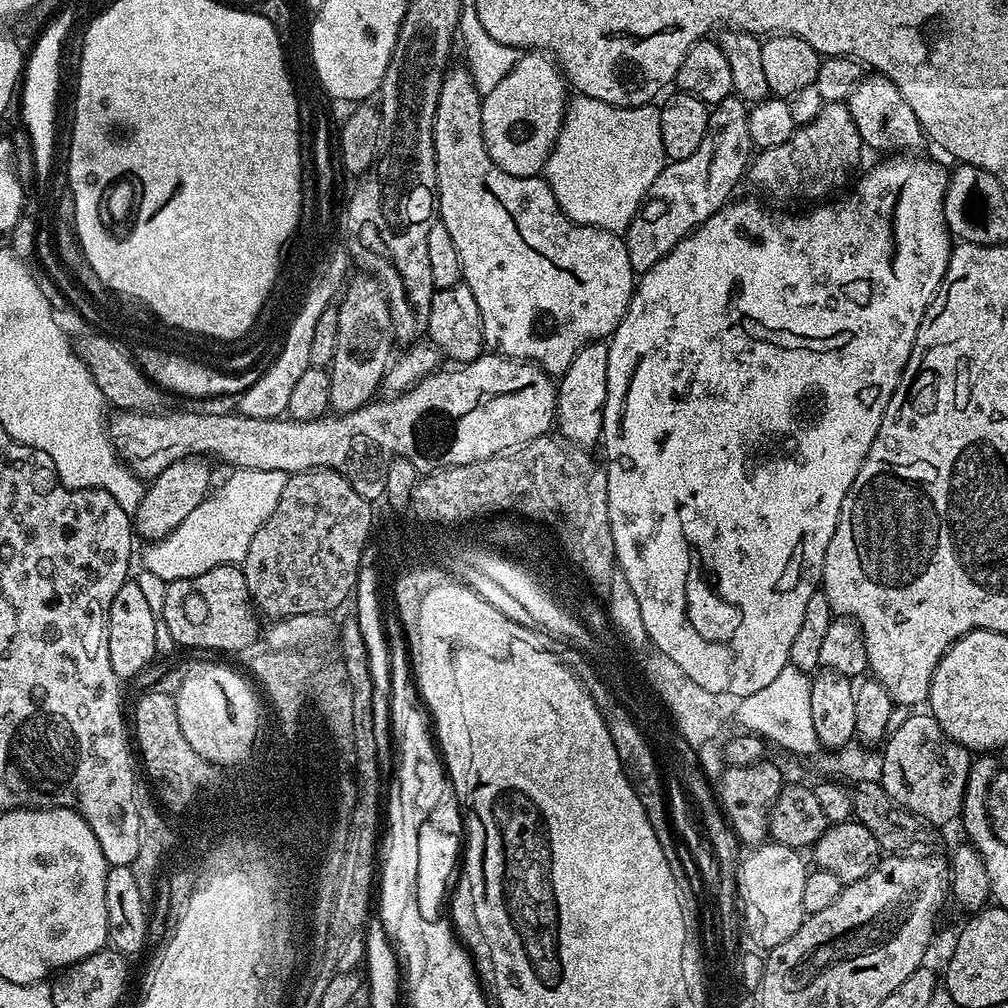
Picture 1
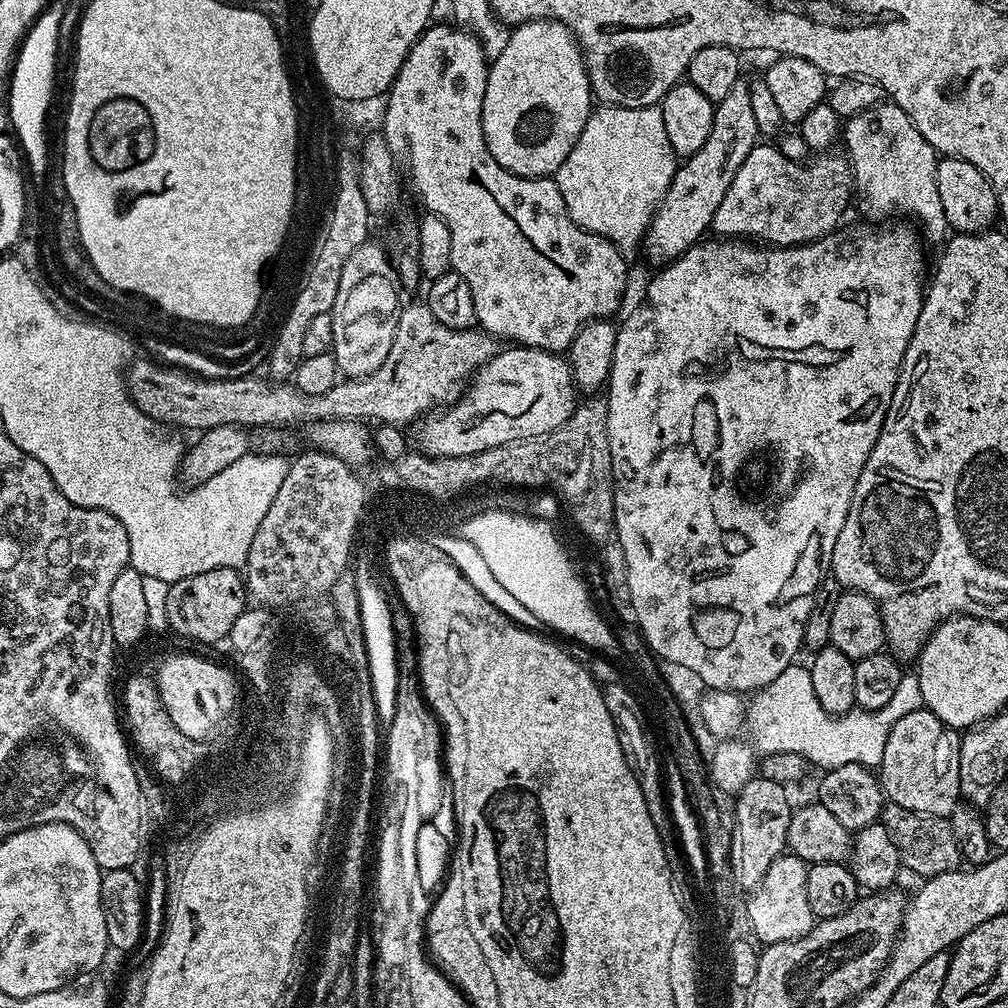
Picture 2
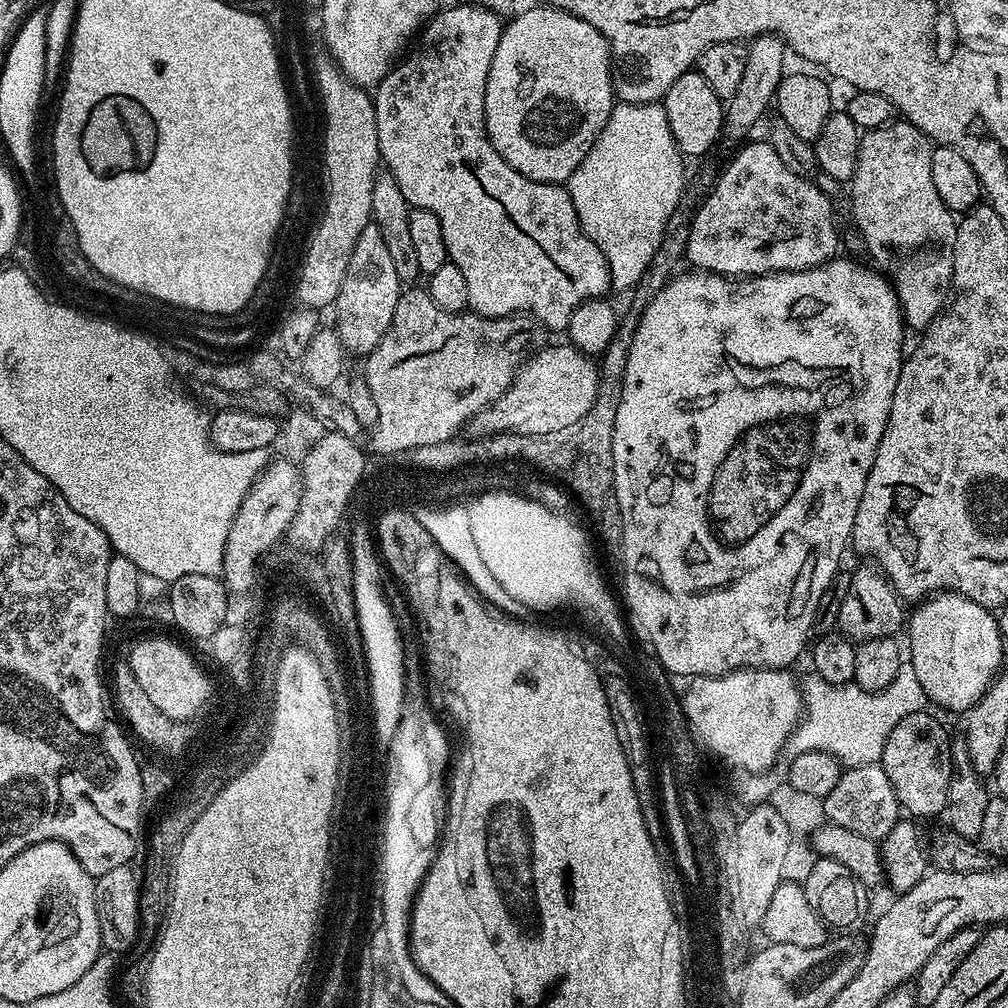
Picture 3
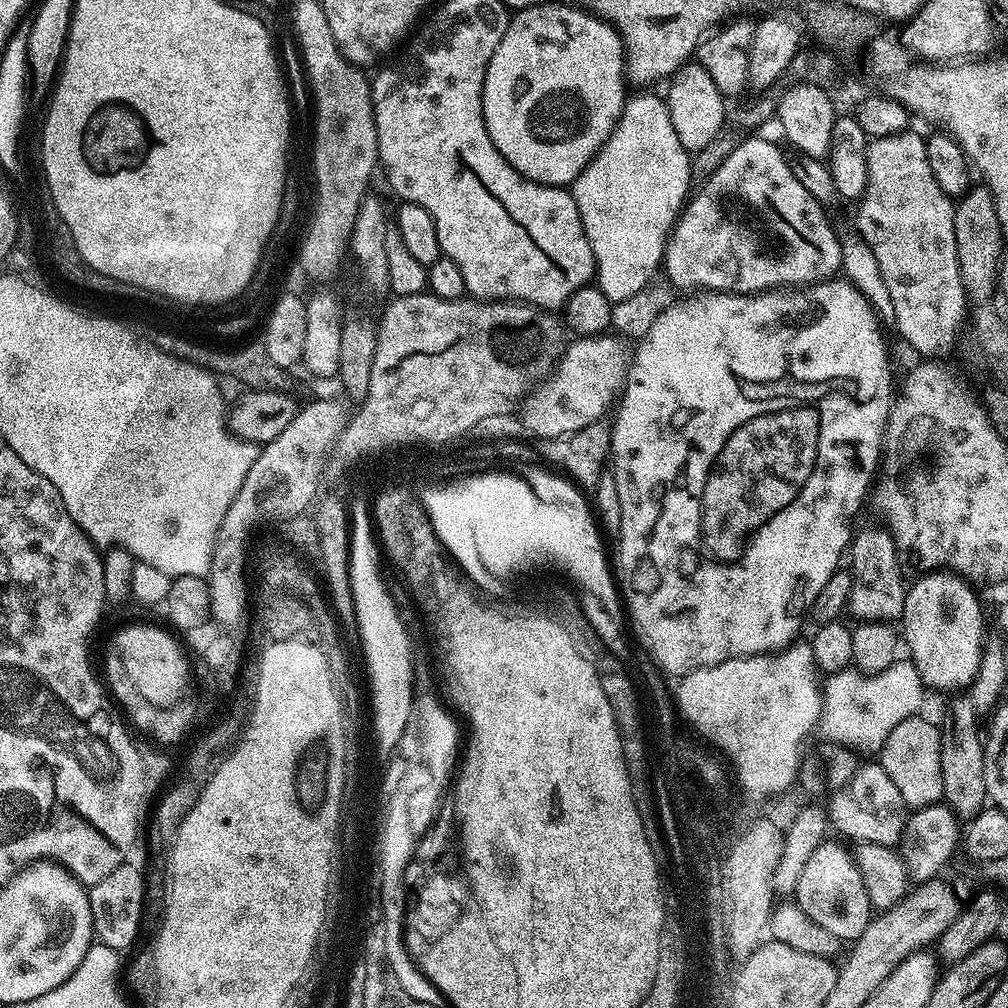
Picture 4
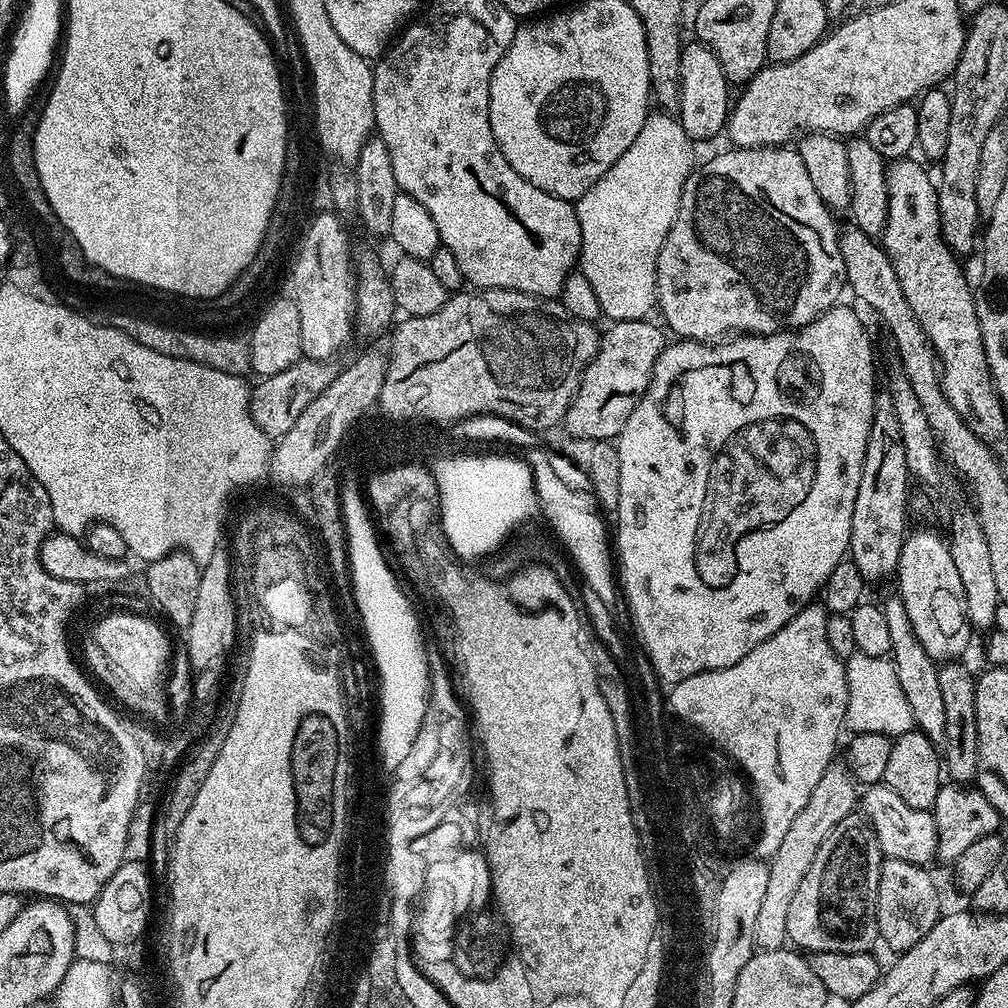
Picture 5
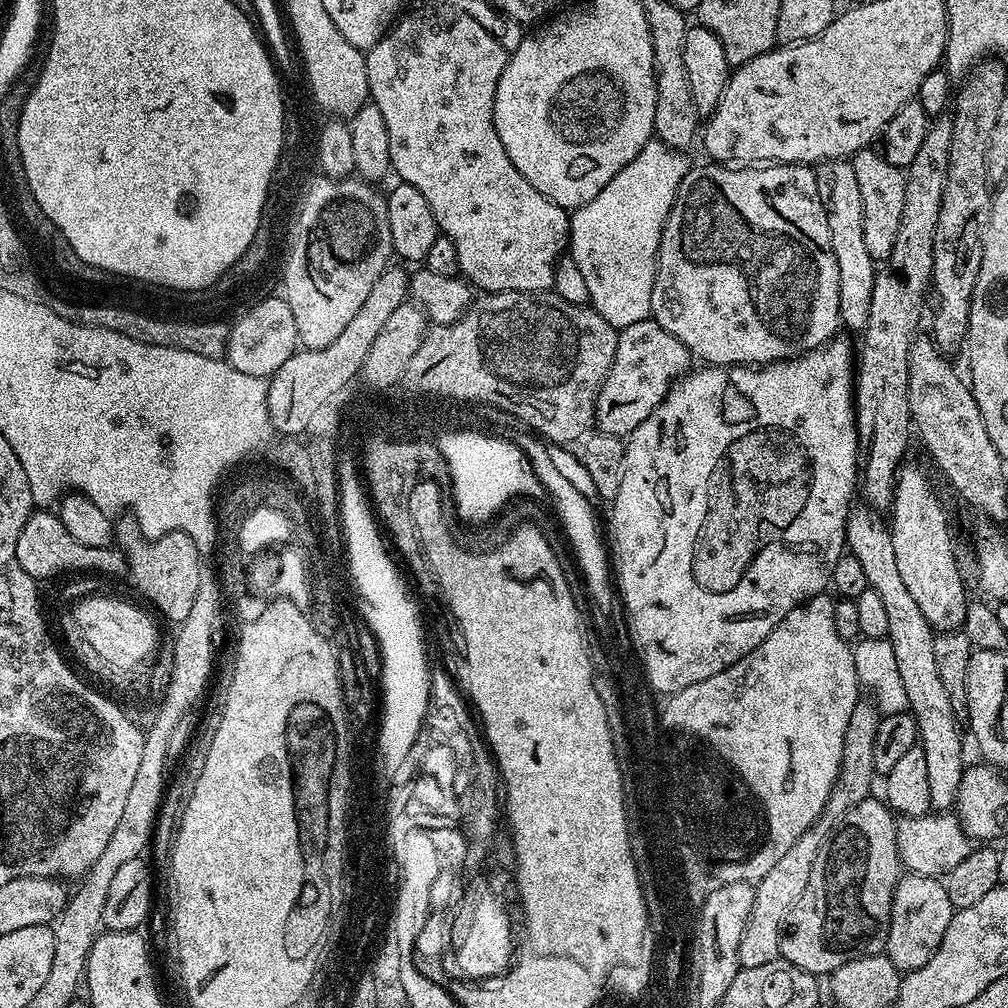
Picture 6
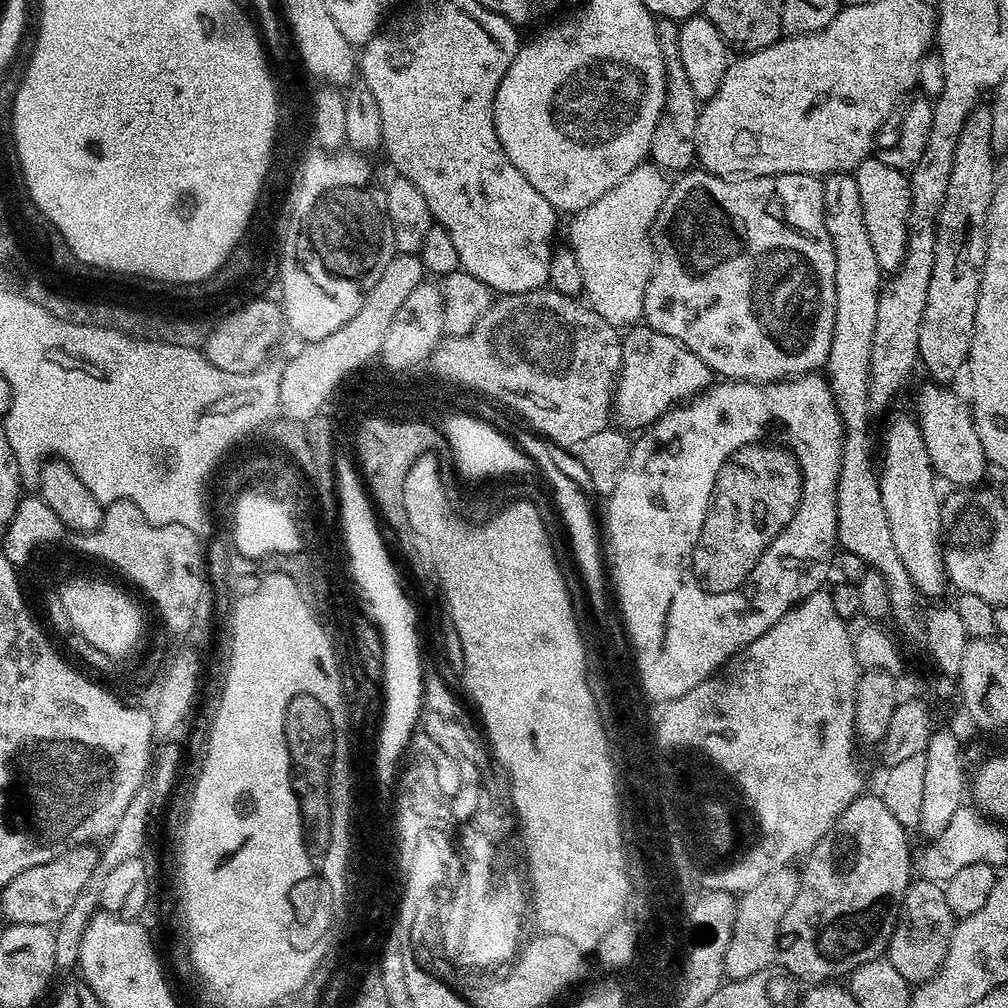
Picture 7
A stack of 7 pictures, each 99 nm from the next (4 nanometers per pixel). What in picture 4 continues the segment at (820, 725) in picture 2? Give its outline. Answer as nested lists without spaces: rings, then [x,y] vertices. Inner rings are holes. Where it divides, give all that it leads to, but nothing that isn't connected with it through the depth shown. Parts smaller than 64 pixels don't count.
[[[901,658],[894,666],[882,670],[876,676],[859,672],[855,666],[833,672],[826,680],[823,719],[828,720],[827,739],[833,744],[841,744],[859,753],[879,753],[880,748],[890,738],[890,730],[898,722],[917,715],[924,704],[926,685],[912,665],[911,659]]]

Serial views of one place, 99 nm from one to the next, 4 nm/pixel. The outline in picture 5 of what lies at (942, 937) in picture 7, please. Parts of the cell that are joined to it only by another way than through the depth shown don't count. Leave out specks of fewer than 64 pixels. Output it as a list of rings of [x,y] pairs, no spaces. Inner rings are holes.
[[[885,859],[880,868],[878,898],[876,899],[876,930],[881,941],[888,943],[892,954],[908,952],[940,921],[940,892],[936,880],[923,864]]]

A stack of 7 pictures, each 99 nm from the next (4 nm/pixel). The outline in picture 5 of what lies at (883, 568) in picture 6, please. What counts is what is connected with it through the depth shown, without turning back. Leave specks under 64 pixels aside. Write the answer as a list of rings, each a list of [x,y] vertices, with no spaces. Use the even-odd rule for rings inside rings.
[[[892,594],[882,600],[882,607],[886,614],[886,623],[890,629],[892,650],[890,659],[896,667],[898,678],[902,682],[904,692],[908,695],[910,708],[916,719],[915,727],[926,733],[934,742],[943,741],[946,734],[946,709],[942,702],[942,689],[938,686],[938,664],[930,658],[910,624],[910,614],[900,600],[899,595]]]

